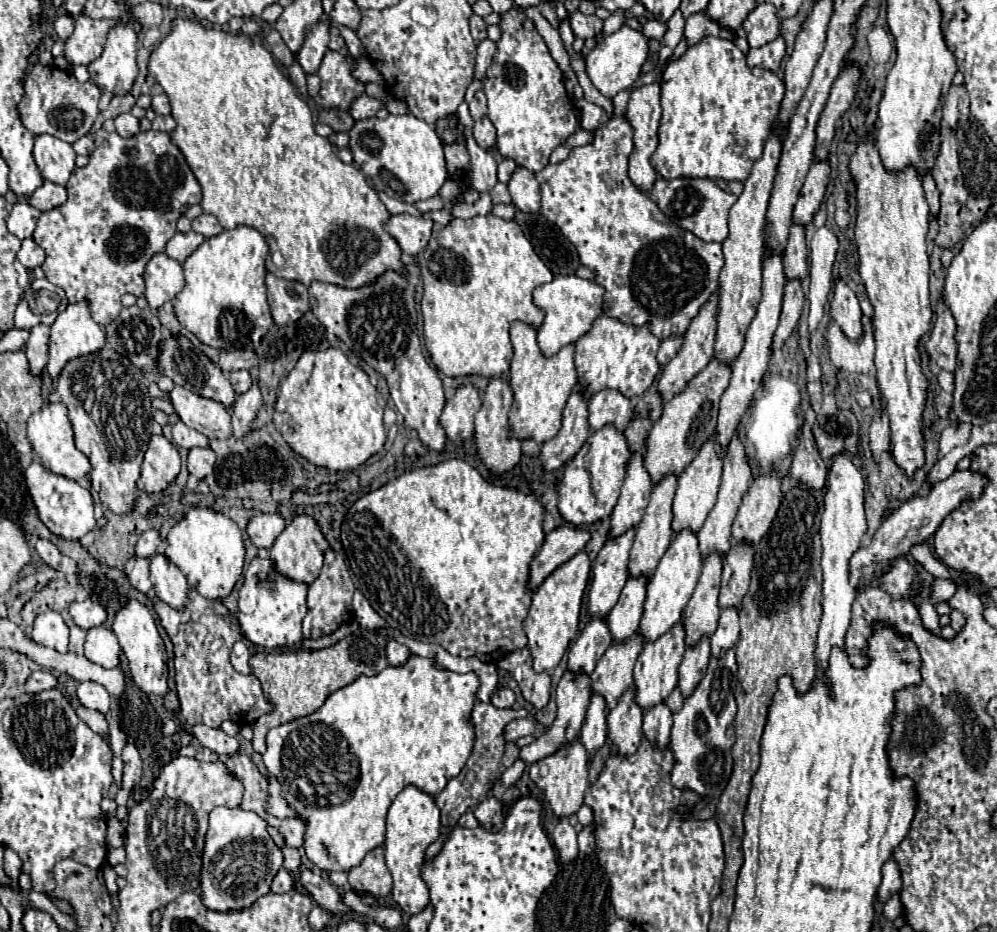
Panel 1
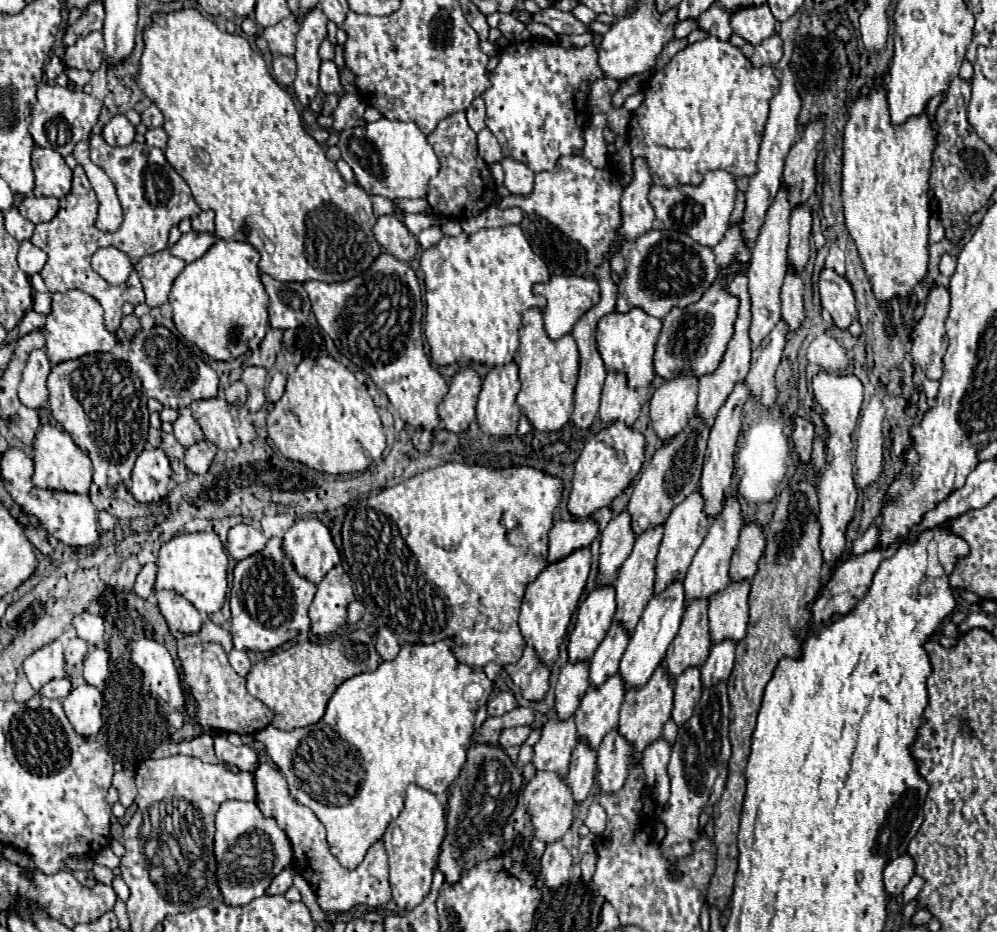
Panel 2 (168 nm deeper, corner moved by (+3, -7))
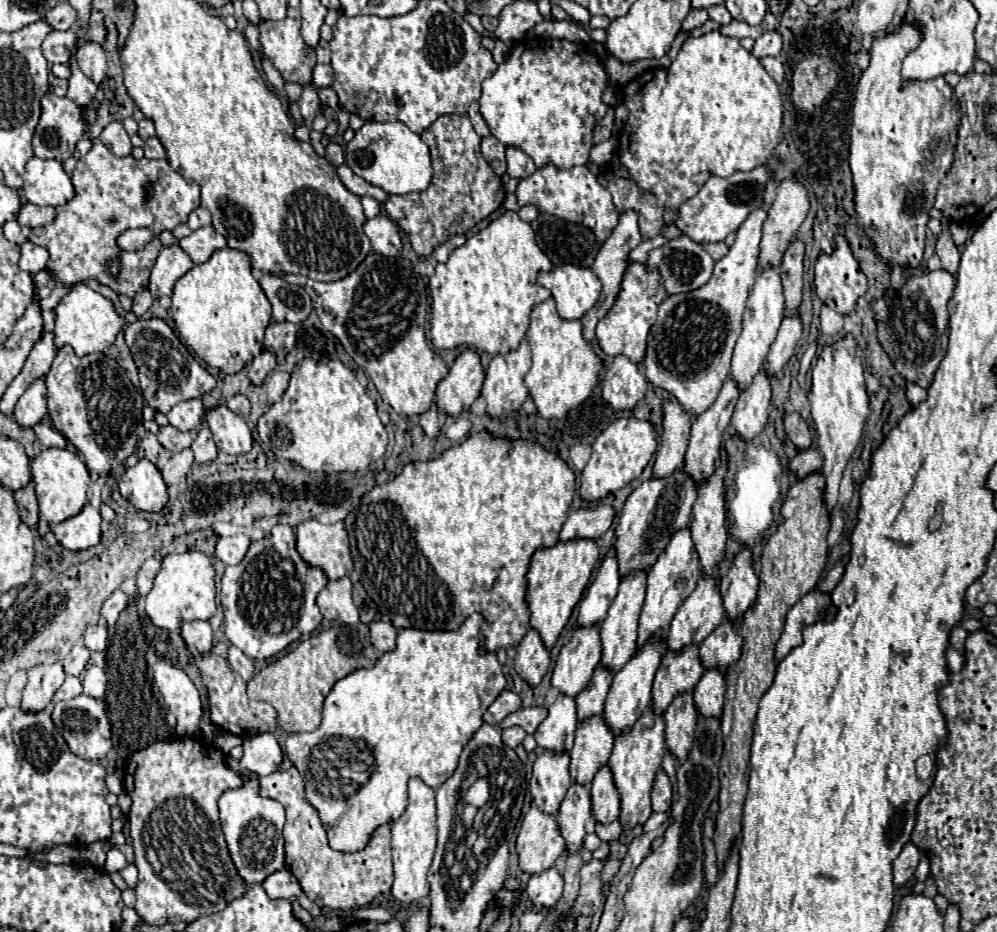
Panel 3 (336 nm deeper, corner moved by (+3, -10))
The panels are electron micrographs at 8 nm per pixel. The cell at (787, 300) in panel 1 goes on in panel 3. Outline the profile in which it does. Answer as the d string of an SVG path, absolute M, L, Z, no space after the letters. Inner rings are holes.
M766 366L754 376L752 384L740 392L734 416L730 424L734 430L746 438L752 440L762 432L762 428L768 422L768 408L770 408L770 398L772 398L772 388L770 388L770 378L766 372Z

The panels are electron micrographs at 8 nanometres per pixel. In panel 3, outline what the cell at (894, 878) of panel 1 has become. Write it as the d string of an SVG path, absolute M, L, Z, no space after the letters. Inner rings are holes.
M906 844L900 856L892 864L892 876L894 876L894 886L902 888L916 872L916 866L920 862L920 852L914 844Z

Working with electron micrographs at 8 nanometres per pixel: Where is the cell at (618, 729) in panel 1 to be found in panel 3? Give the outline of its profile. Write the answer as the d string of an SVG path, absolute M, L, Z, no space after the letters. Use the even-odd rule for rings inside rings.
M608 766L600 768L590 784L594 818L598 822L614 822L620 816L620 794L612 780L612 770Z

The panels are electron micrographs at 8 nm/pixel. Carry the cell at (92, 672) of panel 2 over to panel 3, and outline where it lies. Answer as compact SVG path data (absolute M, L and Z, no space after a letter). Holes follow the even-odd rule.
M86 666L82 686L84 686L84 694L88 694L92 698L102 698L104 690L106 690L106 674L104 674L104 670L98 668L98 666Z

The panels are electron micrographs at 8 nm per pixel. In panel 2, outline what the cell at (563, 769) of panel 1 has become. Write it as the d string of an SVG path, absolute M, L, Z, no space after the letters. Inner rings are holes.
M536 773L536 777L524 787L524 805L526 805L526 811L530 813L532 817L532 827L534 827L534 833L532 837L534 839L540 839L544 843L554 843L554 841L560 841L562 835L570 829L572 825L572 817L574 817L574 801L572 801L572 793L566 785L566 781L562 777L556 777L556 773Z

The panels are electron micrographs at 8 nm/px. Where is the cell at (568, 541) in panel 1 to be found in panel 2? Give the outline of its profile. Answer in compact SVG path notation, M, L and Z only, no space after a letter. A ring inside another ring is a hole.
M558 519L550 531L548 561L560 561L580 547L588 547L598 535L598 523L594 519Z

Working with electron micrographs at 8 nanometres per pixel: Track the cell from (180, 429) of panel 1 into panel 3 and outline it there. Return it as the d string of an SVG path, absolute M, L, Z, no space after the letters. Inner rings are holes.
M198 398L178 402L168 412L168 420L174 428L180 428L182 432L192 432L192 434L196 434L202 428L202 418L204 418L204 406L202 406L202 400Z

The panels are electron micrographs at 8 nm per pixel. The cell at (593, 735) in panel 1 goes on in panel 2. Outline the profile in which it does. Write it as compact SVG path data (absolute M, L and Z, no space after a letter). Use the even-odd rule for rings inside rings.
M578 741L572 753L570 771L566 777L576 803L582 803L588 797L594 783L594 773L596 773L596 751L588 749L588 745Z

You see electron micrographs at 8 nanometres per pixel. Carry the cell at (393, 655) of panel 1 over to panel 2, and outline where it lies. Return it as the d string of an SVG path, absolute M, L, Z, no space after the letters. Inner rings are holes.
M378 627L378 635L376 635L376 651L380 653L380 657L384 661L392 661L392 657L396 657L396 653L400 651L400 645L394 637L394 633L388 627Z

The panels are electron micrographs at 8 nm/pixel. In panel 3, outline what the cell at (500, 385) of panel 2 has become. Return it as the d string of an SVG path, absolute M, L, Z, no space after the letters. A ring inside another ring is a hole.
M522 340L516 350L492 358L482 386L488 416L498 418L512 414L524 404L528 398L524 376L530 370L530 364L530 346L526 340Z

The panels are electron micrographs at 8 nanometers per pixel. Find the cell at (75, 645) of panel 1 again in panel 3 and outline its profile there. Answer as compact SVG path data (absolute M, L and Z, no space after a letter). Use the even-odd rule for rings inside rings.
M74 644L68 656L64 658L64 672L70 676L80 676L88 658L90 658L90 650L82 644Z

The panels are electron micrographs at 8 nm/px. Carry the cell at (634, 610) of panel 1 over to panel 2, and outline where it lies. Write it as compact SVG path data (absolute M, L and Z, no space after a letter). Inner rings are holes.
M612 623L606 639L596 649L594 657L590 659L590 685L600 687L608 677L618 671L618 663L628 647L628 633L624 633L620 623Z

